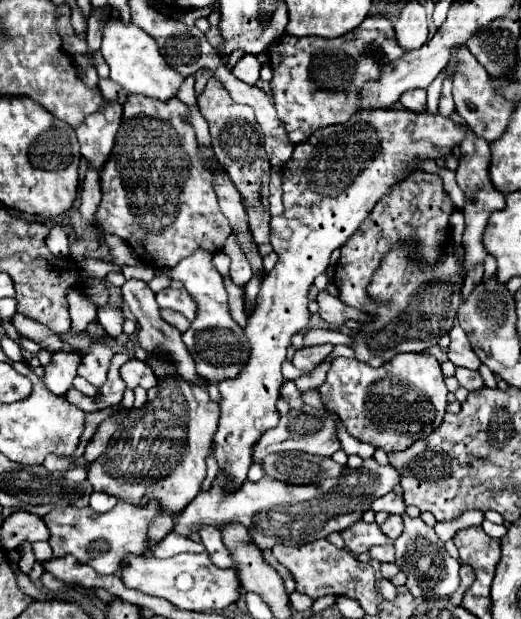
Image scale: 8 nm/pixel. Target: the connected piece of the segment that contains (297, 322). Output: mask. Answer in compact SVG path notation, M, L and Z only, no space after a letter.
M372 108L358 110L346 124L326 126L316 130L306 142L300 142L294 148L292 158L282 166L282 190L284 190L284 214L274 216L270 220L270 244L278 254L278 262L272 272L268 272L260 284L260 292L256 298L256 308L248 318L244 328L246 338L250 342L250 360L248 366L240 372L236 380L224 380L218 384L222 394L220 404L220 422L218 432L214 436L214 456L220 464L220 470L232 476L232 482L240 486L244 482L246 472L252 464L252 446L264 434L264 430L276 426L276 400L280 388L284 384L282 378L282 362L286 360L286 350L294 334L302 332L310 322L308 312L308 290L318 274L322 274L330 264L330 254L344 246L344 242L360 228L360 224L368 218L380 198L388 196L394 186L398 186L408 172L416 172L418 164L424 160L444 160L452 154L454 146L460 146L466 138L468 130L462 124L456 124L452 118L442 116L440 112L408 112L404 108Z

